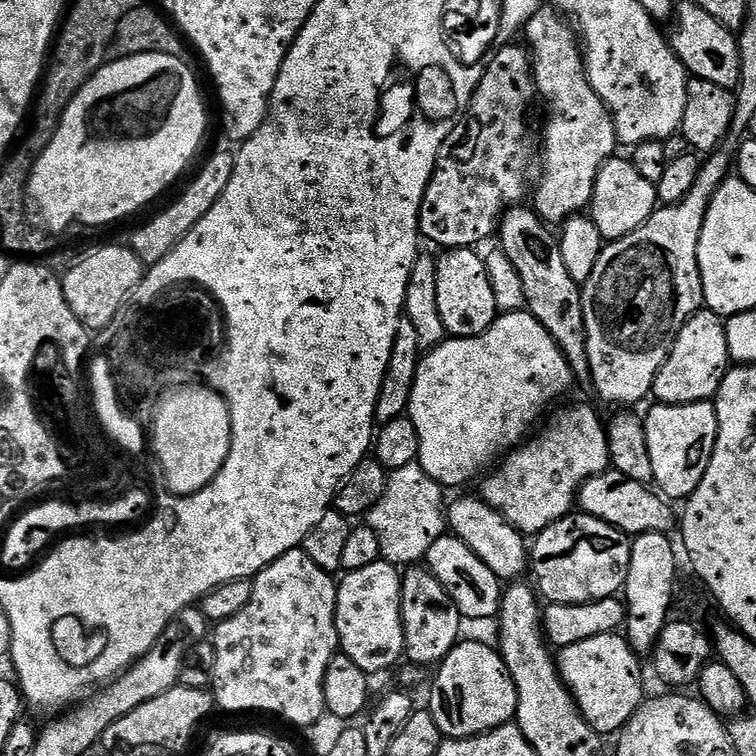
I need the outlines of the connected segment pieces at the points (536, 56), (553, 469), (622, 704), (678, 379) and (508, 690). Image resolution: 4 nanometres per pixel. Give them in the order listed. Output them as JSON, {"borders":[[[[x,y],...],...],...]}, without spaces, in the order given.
{"borders":[[[[545,6],[535,12],[524,25],[522,36],[528,39],[527,51],[532,62],[532,82],[536,86],[539,99],[548,103],[548,125],[544,128],[544,149],[539,149],[538,160],[544,163],[544,173],[540,176],[540,185],[535,185],[536,204],[534,211],[545,225],[563,225],[571,216],[583,213],[592,203],[592,191],[596,185],[596,175],[600,167],[613,159],[615,148],[618,148],[616,124],[608,112],[608,107],[588,84],[584,73],[582,44],[571,23],[561,13]]],[[[588,404],[562,409],[541,430],[540,436],[534,436],[499,461],[495,471],[483,481],[482,491],[483,500],[525,534],[539,534],[569,515],[577,503],[580,487],[591,476],[610,468],[605,421],[600,421],[599,414]]],[[[616,632],[598,634],[598,638],[586,638],[586,642],[574,642],[574,646],[559,649],[556,669],[560,671],[569,694],[576,699],[581,716],[595,732],[619,733],[644,703],[646,693],[640,660],[627,639]]],[[[695,312],[676,335],[662,370],[658,370],[652,396],[661,404],[693,404],[712,400],[729,367],[725,321],[714,312]]],[[[461,639],[435,672],[436,685],[426,708],[446,738],[468,740],[515,721],[518,693],[503,656],[493,645],[491,648],[480,640]]]]}

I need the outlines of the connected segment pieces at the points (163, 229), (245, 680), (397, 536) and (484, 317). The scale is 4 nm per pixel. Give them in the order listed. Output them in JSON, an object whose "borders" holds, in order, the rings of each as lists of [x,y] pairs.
{"borders":[[[[214,153],[213,156],[205,162],[204,169],[193,178],[192,185],[190,185],[165,212],[160,212],[153,220],[146,221],[145,224],[133,234],[132,241],[130,241],[132,253],[135,254],[145,266],[162,262],[162,258],[166,258],[166,254],[170,254],[170,250],[174,250],[174,246],[178,241],[208,213],[210,206],[214,206],[214,202],[218,202],[222,190],[228,188],[230,174],[234,174],[235,172],[236,156],[233,155],[233,153]]],[[[303,547],[295,548],[286,554],[282,554],[282,558],[270,562],[270,566],[263,568],[252,580],[250,602],[246,602],[245,608],[238,610],[238,614],[234,614],[234,618],[226,618],[222,623],[215,625],[214,631],[211,633],[210,639],[214,646],[216,661],[214,662],[214,674],[212,675],[210,691],[214,697],[215,707],[217,709],[225,708],[228,712],[273,712],[274,715],[281,716],[282,719],[289,720],[292,724],[297,724],[303,730],[310,729],[312,724],[318,722],[326,713],[324,706],[326,666],[330,666],[332,657],[337,655],[340,648],[340,635],[336,629],[337,587],[338,584],[334,579],[333,573],[322,570],[322,566],[318,566],[304,553]]],[[[418,462],[391,469],[382,498],[378,498],[366,517],[367,527],[378,534],[383,559],[397,566],[416,566],[427,557],[430,546],[434,546],[434,542],[446,532],[444,495],[445,489],[430,478]]],[[[454,248],[436,260],[438,274],[438,314],[442,314],[445,333],[449,337],[481,336],[496,321],[498,309],[488,277],[485,257],[472,248]]]]}

